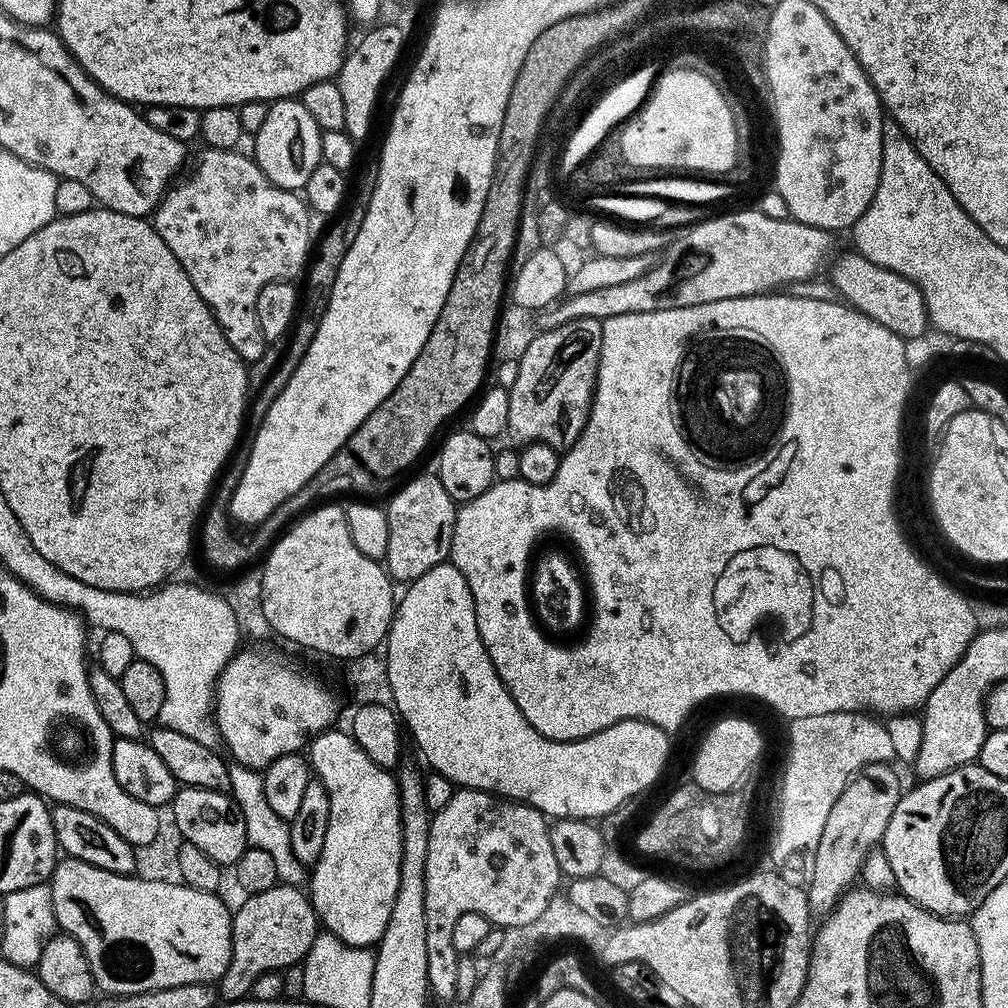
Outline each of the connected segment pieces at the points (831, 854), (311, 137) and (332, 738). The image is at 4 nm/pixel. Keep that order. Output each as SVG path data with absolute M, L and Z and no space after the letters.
M883 761L865 764L848 781L838 801L831 807L830 818L826 818L826 827L822 829L822 838L811 853L812 885L807 885L806 891L808 907L813 913L824 914L835 908L836 901L857 883L868 852L883 841L890 814L904 793L892 766Z
M298 98L276 100L269 105L266 120L254 134L252 157L268 180L279 188L296 192L303 189L322 162L321 138L322 129Z
M329 730L321 732L310 745L310 768L319 779L323 780L328 797L330 798L329 825L326 829L325 845L322 846L321 856L310 872L310 884L312 880L312 890L310 889L310 899L319 916L319 923L327 931L333 932L339 940L346 942L355 948L372 948L379 945L382 934L386 930L386 922L390 922L390 910L394 910L394 898L398 894L398 878L400 877L400 859L402 858L402 834L400 833L400 791L396 785L395 775L389 769L378 766L366 758L366 754L354 742L354 738L347 732L336 732Z

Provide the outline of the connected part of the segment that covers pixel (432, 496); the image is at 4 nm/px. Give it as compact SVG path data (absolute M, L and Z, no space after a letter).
M439 475L416 476L405 488L400 488L386 504L390 522L390 543L386 545L383 563L393 581L411 582L422 578L426 570L445 563L452 551L458 504L446 494Z

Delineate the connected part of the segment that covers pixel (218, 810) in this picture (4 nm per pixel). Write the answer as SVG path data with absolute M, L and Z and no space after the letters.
M181 787L170 807L174 810L174 822L178 822L181 837L198 846L198 850L202 850L202 854L209 856L215 864L234 866L250 846L246 838L246 822L228 792Z

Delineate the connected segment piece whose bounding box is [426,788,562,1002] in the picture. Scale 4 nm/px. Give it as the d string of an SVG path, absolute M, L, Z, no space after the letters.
M475 788L457 789L448 804L442 810L432 816L430 841L427 847L426 860L426 962L427 980L431 995L442 1002L455 1001L457 999L456 986L458 980L458 962L460 954L454 950L454 927L459 918L466 913L482 914L483 917L492 923L493 927L524 926L536 920L544 912L547 904L559 893L562 873L558 866L557 858L554 857L553 843L550 842L551 829L547 817L538 809L528 804L521 804L520 801L511 801L505 797L498 797L491 792L484 792Z

